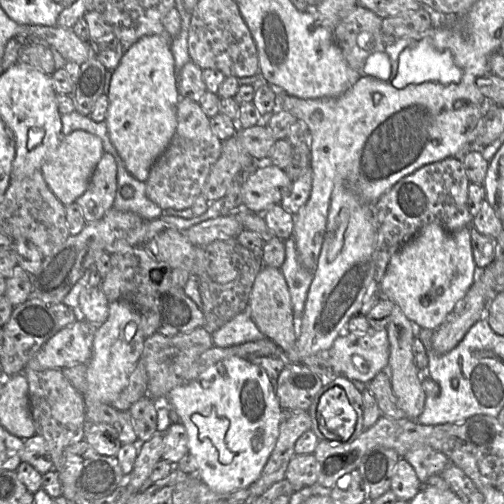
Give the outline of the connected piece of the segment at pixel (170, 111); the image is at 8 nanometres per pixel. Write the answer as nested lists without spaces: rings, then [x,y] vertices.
[[[146,35],[138,39],[123,54],[118,66],[113,70],[107,96],[109,106],[105,122],[110,140],[127,171],[137,180],[146,182],[152,165],[168,147],[177,126],[177,105],[180,93],[175,61],[167,40],[160,35]]]

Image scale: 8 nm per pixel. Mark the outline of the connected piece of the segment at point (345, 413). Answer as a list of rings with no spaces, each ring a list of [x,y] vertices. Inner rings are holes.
[[[334,386],[321,396],[316,419],[319,430],[328,440],[349,443],[356,429],[357,413],[344,389]]]

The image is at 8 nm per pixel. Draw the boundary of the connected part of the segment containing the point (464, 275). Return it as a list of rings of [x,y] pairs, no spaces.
[[[433,222],[420,229],[391,257],[386,273],[378,284],[378,291],[380,295],[393,301],[411,322],[422,328],[436,330],[456,303],[466,295],[479,270],[472,253],[471,227],[449,232],[441,224]]]

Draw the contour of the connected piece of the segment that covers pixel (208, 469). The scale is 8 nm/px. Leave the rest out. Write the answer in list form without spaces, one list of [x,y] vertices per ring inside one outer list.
[[[229,357],[210,366],[196,379],[172,389],[166,400],[182,420],[188,437],[188,454],[196,464],[196,475],[209,489],[227,493],[249,488],[258,480],[279,436],[283,411],[274,384],[259,365],[240,357]]]

